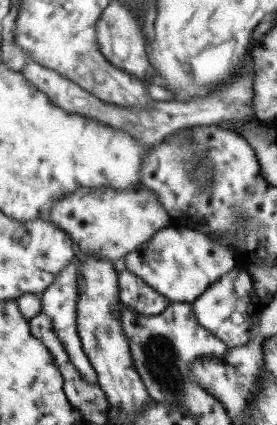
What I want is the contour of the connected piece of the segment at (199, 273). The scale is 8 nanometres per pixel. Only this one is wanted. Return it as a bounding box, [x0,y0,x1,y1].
[124,225,237,303]

